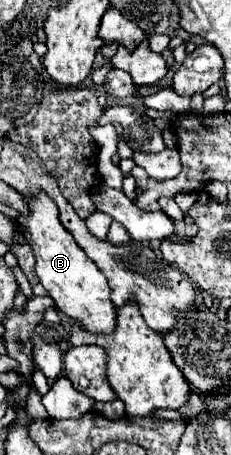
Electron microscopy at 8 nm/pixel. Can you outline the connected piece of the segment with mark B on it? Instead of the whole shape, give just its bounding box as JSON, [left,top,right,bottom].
[18,192,114,332]

